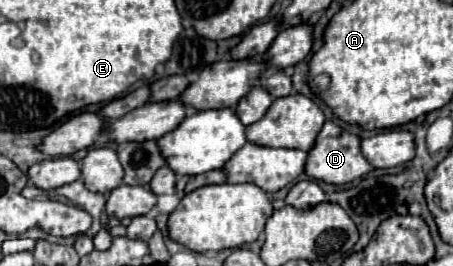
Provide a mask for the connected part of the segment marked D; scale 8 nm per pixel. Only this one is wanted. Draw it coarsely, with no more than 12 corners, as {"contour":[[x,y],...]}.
{"contour":[[325,121],[307,153],[311,179],[343,185],[373,167],[361,139]]}

